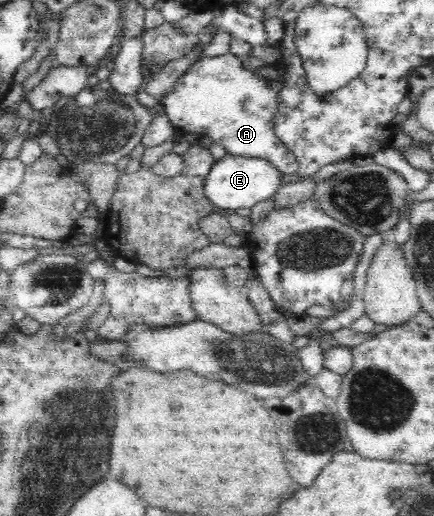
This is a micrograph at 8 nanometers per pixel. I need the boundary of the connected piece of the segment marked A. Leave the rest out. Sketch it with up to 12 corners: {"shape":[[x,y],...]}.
{"shape":[[228,52],[166,95],[181,137],[294,174],[274,134],[279,91]]}

